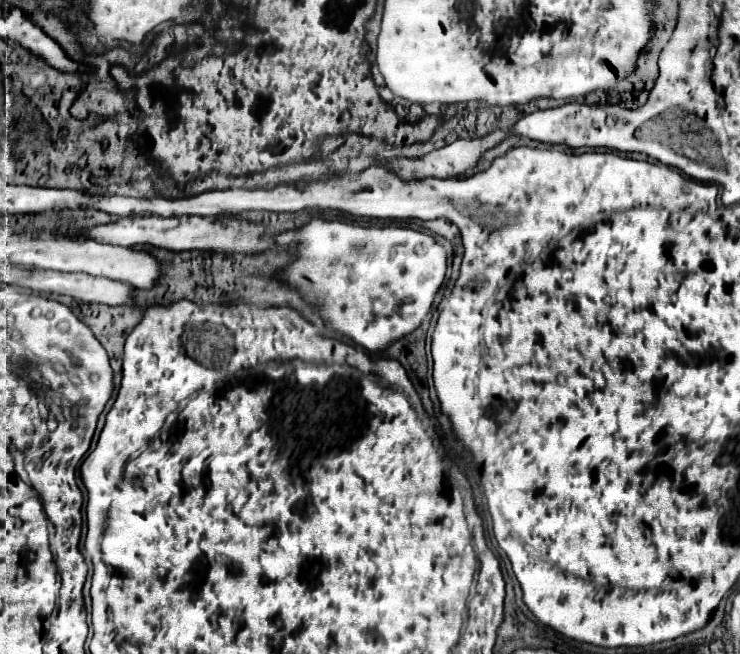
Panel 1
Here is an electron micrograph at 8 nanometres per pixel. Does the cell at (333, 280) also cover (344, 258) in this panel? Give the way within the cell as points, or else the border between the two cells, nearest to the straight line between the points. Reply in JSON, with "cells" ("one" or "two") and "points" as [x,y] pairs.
{"cells":"one","points":[[339,269]]}

